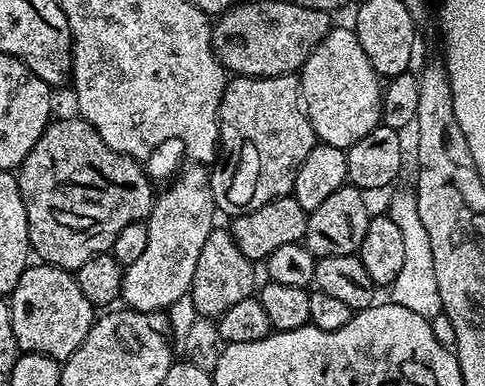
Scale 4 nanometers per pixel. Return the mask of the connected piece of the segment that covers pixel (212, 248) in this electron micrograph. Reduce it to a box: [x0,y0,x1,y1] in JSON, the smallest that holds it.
[189,229,256,320]

